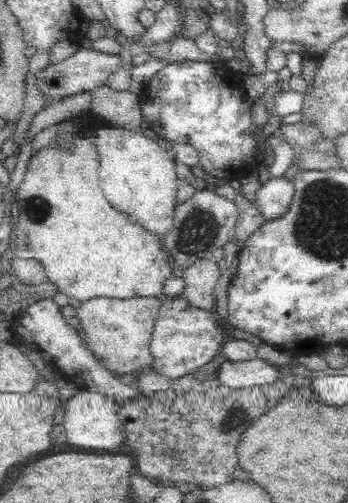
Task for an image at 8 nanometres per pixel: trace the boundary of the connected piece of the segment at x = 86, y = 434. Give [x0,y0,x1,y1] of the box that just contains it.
[63,389,125,450]

